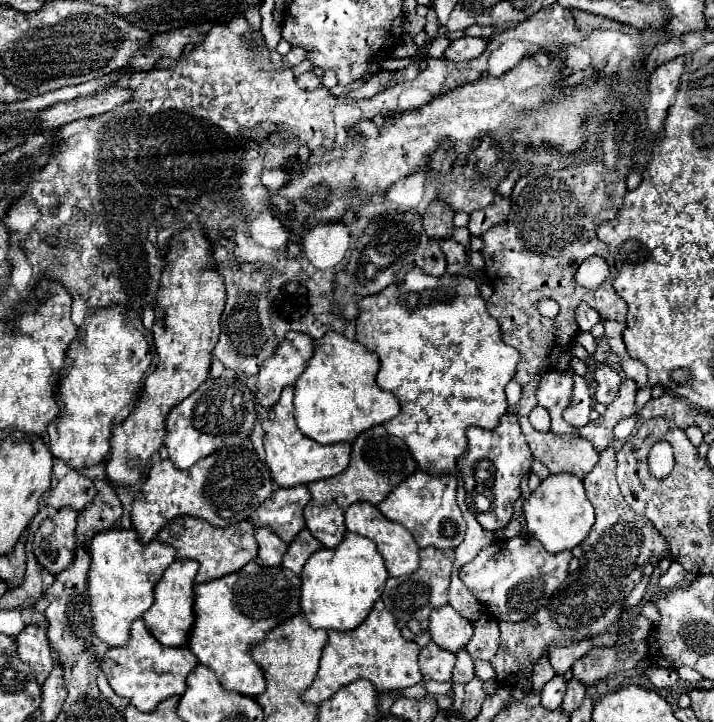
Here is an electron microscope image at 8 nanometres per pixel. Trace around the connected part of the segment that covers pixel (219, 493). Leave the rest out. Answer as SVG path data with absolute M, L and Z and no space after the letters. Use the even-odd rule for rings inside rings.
M245 446L219 448L217 452L201 458L189 470L177 470L171 460L161 460L157 464L153 464L147 480L135 492L131 522L133 522L133 530L137 532L139 540L143 544L149 544L157 536L157 532L165 526L165 522L169 522L177 516L197 516L197 518L207 520L213 526L231 526L231 524L239 524L243 520L249 520L251 512L255 508L259 508L271 494L273 494L271 474L269 474L267 466L257 458L255 450L247 450Z

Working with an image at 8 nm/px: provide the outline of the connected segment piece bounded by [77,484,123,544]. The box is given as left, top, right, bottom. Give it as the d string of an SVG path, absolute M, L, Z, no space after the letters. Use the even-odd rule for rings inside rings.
M107 484L95 494L93 504L89 504L89 508L83 508L79 512L77 544L87 544L99 530L113 528L113 524L121 518L121 514L123 508L117 498L117 492L113 484Z

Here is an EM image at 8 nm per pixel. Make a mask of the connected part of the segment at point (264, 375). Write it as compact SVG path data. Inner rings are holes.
M301 332L285 334L277 352L265 360L257 382L257 402L263 408L271 408L285 386L295 384L313 356L313 340Z

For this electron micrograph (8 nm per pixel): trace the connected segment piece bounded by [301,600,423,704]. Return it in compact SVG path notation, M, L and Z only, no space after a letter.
M377 600L371 614L357 628L349 632L329 632L329 644L323 650L317 676L313 684L305 692L301 692L301 698L307 704L321 704L323 700L331 698L339 688L361 678L369 680L379 692L415 686L423 680L417 666L419 650L421 648L415 642L401 636L395 616L381 604L381 600Z

